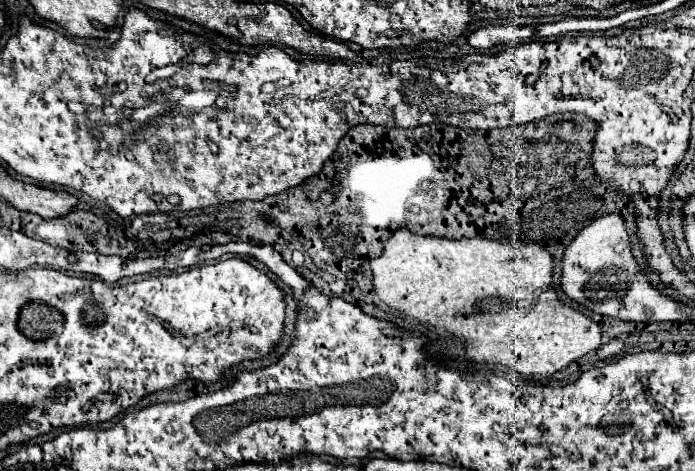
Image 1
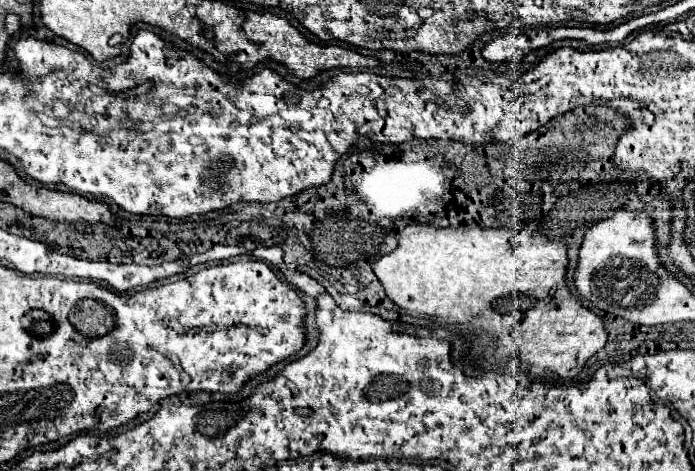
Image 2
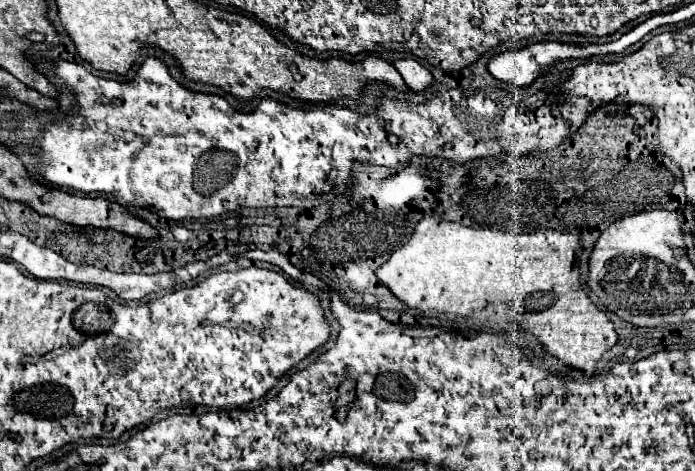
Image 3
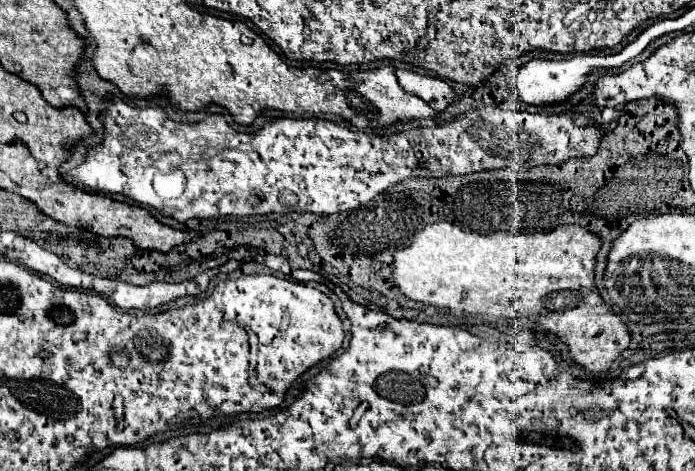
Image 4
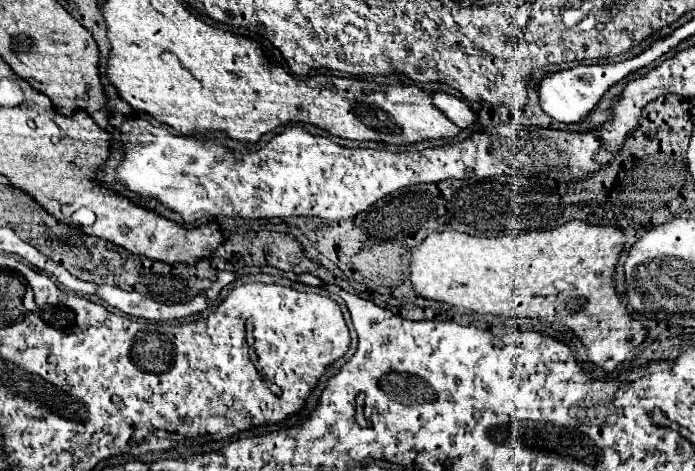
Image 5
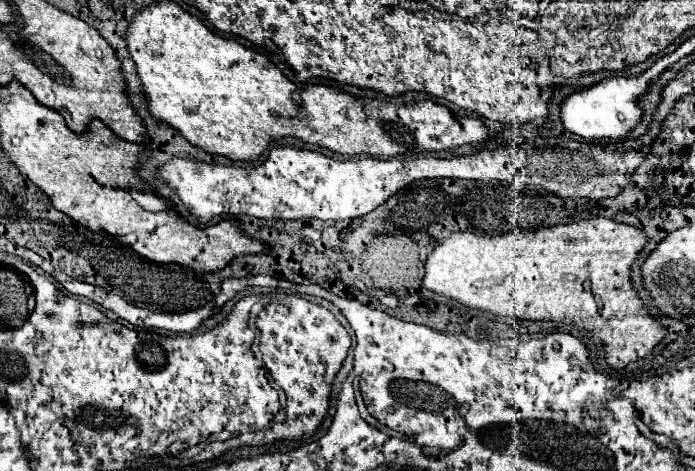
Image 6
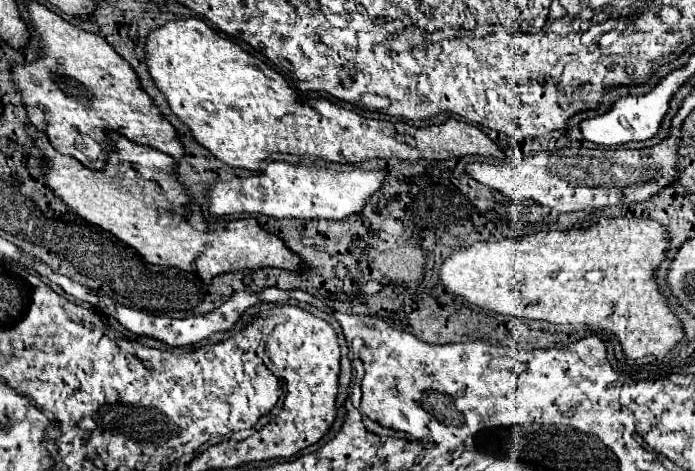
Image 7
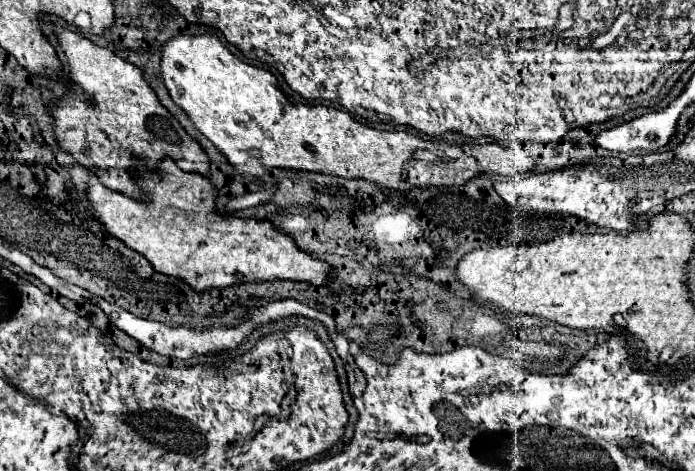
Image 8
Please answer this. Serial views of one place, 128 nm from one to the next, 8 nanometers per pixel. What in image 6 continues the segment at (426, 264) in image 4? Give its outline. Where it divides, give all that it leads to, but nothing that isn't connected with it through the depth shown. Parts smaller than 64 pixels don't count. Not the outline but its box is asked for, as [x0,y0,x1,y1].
[424,218,666,368]

